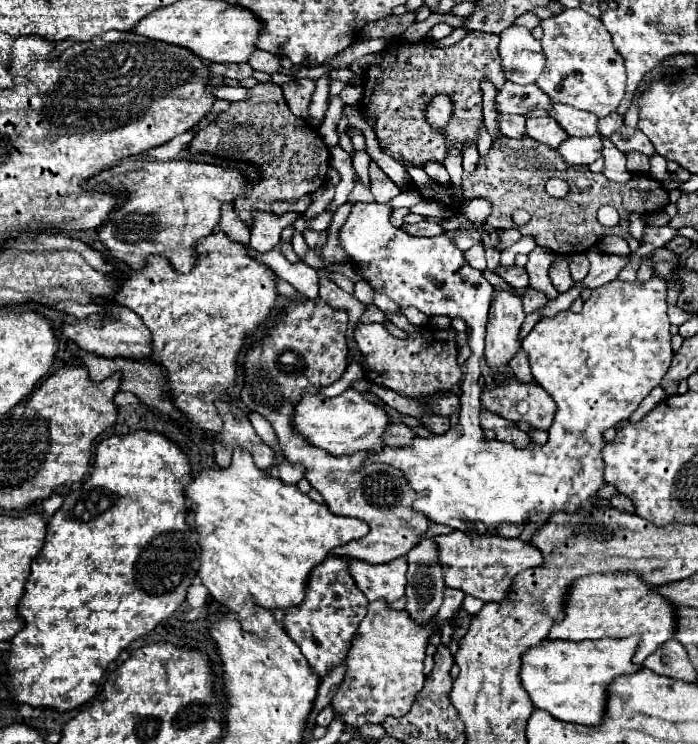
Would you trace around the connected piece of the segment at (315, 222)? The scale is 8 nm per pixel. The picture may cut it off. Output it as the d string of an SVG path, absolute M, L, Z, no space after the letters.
M323 211L323 213L315 215L313 219L303 219L303 221L299 221L299 225L301 225L303 229L323 231L323 229L327 229L327 227L331 225L331 219L333 219L333 213L331 213L331 211Z

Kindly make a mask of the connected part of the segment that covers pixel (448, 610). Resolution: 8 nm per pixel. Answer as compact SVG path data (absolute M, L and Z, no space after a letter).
M447 587L439 613L423 625L415 623L405 609L391 609L387 601L369 603L369 611L353 637L353 649L347 655L347 675L333 697L333 707L343 715L347 725L383 723L387 717L403 717L411 709L425 681L423 659L429 637L441 631L441 625L459 611L463 599L463 591Z

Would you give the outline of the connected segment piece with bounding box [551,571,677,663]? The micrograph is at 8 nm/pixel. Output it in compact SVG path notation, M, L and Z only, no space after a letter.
M597 573L577 579L567 595L567 617L553 625L551 639L601 639L601 637L629 637L641 633L641 641L635 653L635 663L643 663L655 649L677 633L677 609L659 595L641 575L629 573Z

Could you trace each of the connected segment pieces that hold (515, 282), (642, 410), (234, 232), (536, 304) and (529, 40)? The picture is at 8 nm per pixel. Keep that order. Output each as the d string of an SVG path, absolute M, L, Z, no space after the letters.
M499 265L497 269L497 275L501 275L509 285L513 287L529 287L529 275L523 267L511 267L511 269L503 269Z
M655 387L655 389L653 389L653 391L643 399L643 403L639 405L639 411L635 411L633 419L629 419L629 421L633 421L633 423L635 423L635 421L639 421L647 411L651 411L651 409L653 409L659 401L663 401L665 397L667 397L667 395L665 395L665 391L663 391L661 387Z
M227 207L227 211L223 211L221 223L219 223L219 227L217 227L215 231L225 231L225 233L227 233L231 239L235 239L235 241L243 241L243 243L249 241L249 229L247 229L247 225L237 217L237 213L235 213L233 207Z
M529 289L525 297L527 297L527 299L523 299L525 313L531 313L531 311L535 311L535 309L539 309L539 307L543 307L547 303L547 297L543 293L535 291L535 289Z
M515 25L507 27L499 37L499 55L507 79L519 85L537 83L547 67L541 41L537 41L529 29Z

